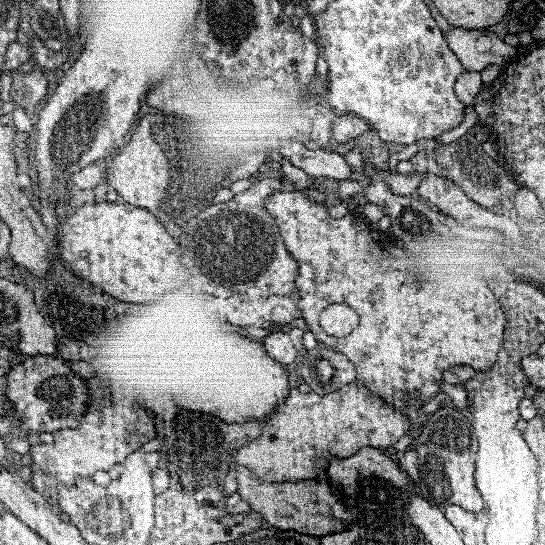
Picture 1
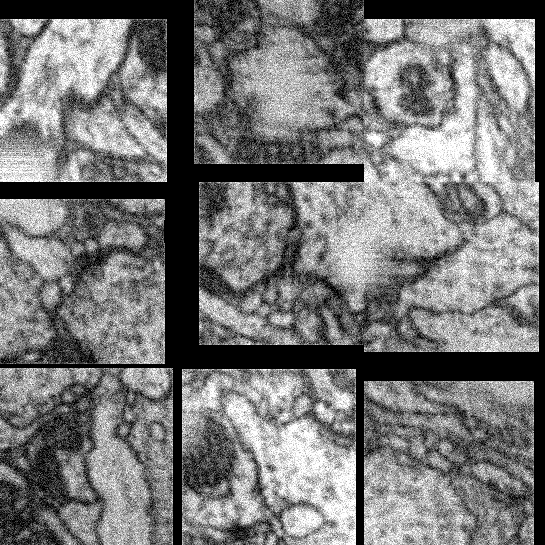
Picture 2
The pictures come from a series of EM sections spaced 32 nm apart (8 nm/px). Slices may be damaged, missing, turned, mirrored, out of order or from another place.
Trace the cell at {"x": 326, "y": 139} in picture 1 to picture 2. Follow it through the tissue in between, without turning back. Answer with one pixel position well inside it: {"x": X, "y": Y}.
{"x": 288, "y": 295}

